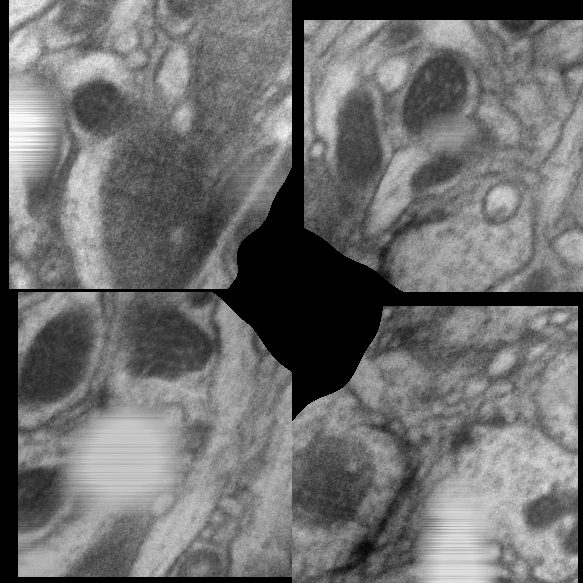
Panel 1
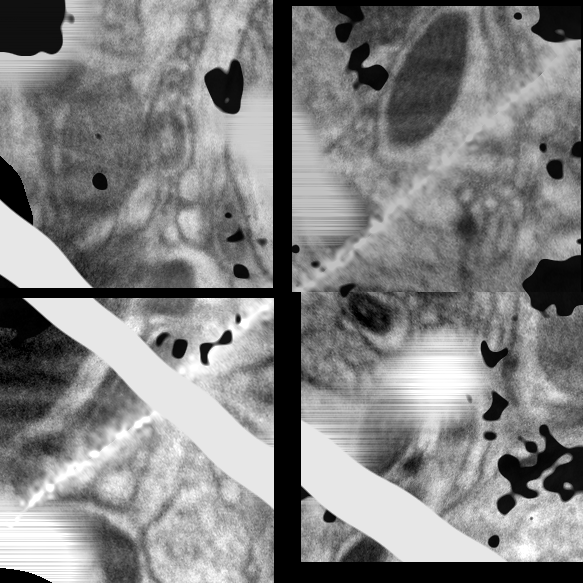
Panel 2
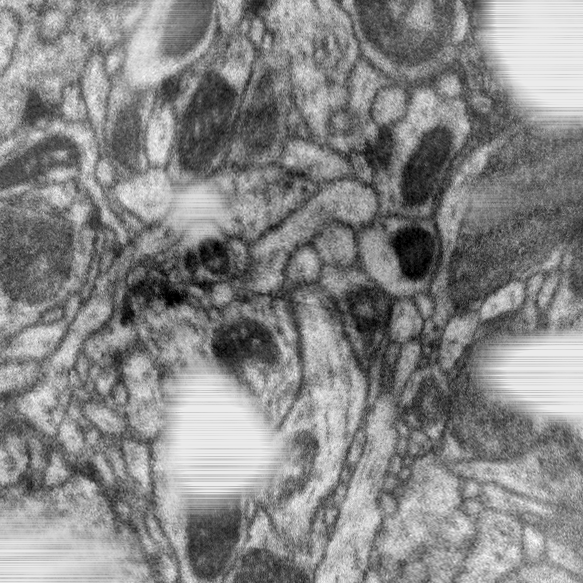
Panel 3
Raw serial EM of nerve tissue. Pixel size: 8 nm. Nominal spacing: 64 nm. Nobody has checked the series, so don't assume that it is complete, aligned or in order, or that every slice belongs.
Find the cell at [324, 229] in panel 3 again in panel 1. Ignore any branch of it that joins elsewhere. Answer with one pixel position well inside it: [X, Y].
[22, 48]

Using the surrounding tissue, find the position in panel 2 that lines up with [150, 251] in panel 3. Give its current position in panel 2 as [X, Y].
[446, 326]

